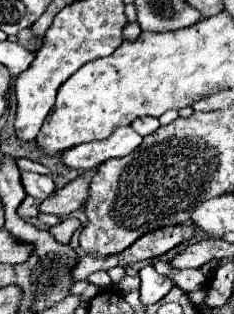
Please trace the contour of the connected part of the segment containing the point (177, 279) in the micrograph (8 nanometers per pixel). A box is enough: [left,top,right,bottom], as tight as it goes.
[154,262,206,292]

